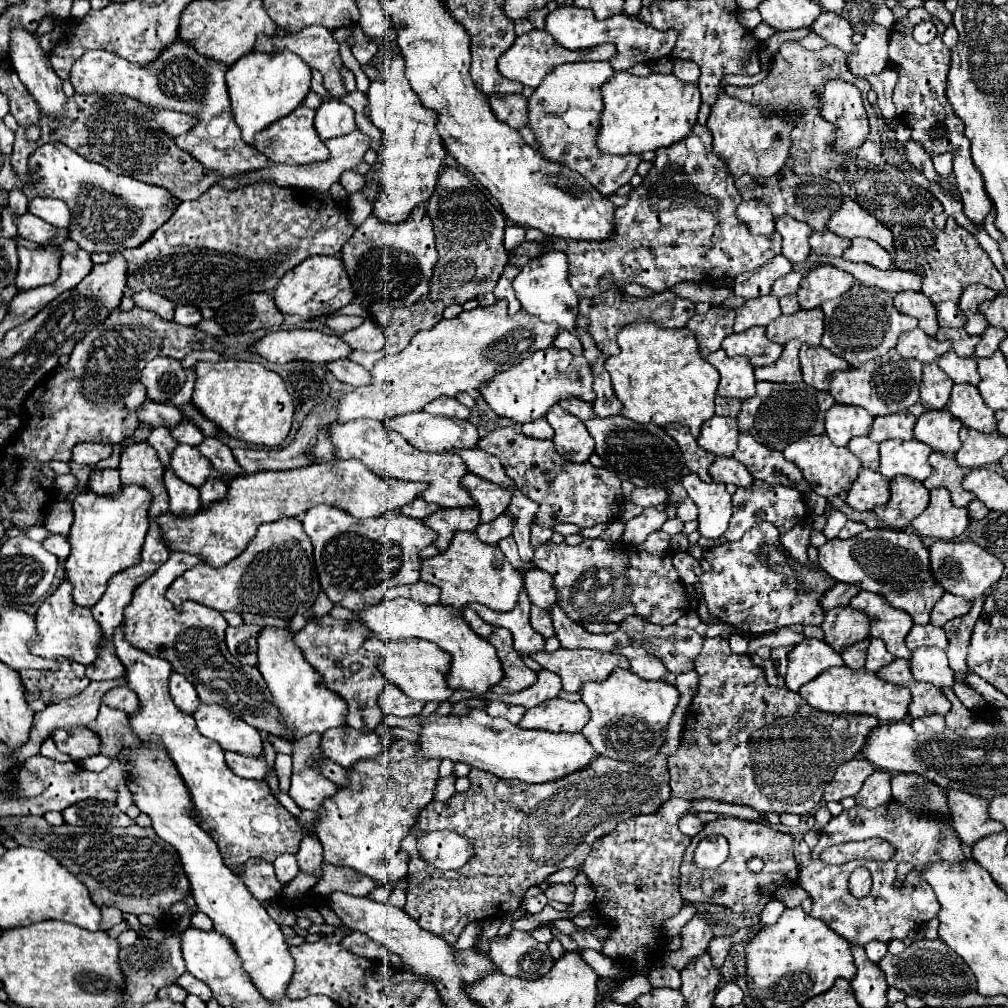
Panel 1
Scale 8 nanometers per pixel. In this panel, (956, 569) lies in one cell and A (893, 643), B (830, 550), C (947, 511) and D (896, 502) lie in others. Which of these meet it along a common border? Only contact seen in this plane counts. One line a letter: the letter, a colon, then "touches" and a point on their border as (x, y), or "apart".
A: apart
B: touches (932, 572)
C: touches (947, 540)
D: apart

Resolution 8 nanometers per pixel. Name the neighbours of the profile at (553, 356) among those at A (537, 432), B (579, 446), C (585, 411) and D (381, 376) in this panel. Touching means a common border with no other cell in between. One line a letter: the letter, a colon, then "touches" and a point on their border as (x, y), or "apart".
A: touches (531, 420)
B: touches (549, 409)
C: touches (579, 398)
D: touches (513, 366)

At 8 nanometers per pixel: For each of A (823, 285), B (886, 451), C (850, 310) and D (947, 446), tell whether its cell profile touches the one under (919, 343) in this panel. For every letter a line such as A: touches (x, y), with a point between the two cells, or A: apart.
A: apart
B: apart
C: touches (902, 333)
D: apart

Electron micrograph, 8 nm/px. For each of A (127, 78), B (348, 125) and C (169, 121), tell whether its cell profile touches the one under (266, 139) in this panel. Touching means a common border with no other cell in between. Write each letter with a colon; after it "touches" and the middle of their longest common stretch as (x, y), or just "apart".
A: touches (262, 153)
B: touches (315, 128)
C: apart

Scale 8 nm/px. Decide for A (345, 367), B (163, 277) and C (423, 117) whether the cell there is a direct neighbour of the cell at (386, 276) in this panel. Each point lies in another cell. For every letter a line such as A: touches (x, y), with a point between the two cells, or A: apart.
A: apart
B: touches (346, 241)
C: touches (397, 222)

